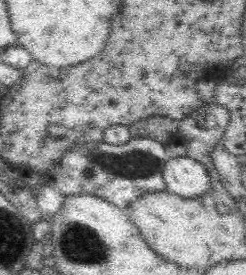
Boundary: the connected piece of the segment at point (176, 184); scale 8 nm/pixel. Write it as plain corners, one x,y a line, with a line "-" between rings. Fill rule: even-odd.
186,155
168,158
162,176
166,190
182,198
204,196
213,187
206,167

